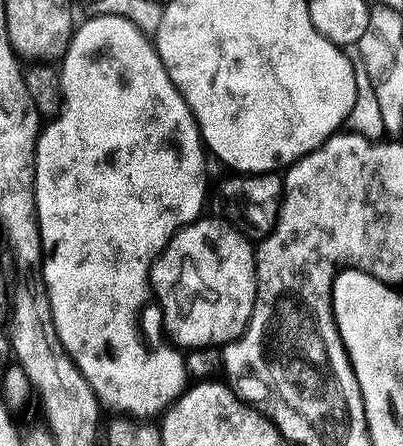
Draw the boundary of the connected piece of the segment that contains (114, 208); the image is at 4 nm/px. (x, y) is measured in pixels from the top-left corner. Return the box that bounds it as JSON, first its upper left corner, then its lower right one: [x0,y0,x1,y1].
[35,17,208,419]

